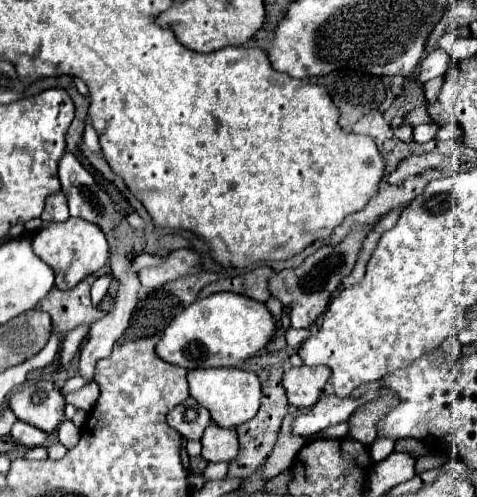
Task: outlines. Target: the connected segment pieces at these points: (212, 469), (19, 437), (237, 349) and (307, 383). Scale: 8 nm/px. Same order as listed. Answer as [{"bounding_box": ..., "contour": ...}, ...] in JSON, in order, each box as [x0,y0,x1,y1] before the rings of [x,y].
[{"bounding_box":[202,462,228,480],"contour":[[[220,462],[220,464],[208,464],[202,474],[206,480],[216,480],[216,478],[224,478],[226,472],[228,472],[228,464]]]},{"bounding_box":[10,422,48,448],"contour":[[[16,422],[10,430],[10,438],[12,438],[12,442],[22,444],[26,448],[36,448],[36,446],[46,446],[48,434],[26,422]]]},{"bounding_box":[156,292,276,370],"contour":[[[220,292],[208,298],[198,298],[194,304],[184,308],[164,330],[156,354],[162,360],[188,370],[240,366],[270,342],[274,328],[276,322],[266,304],[234,292]]]},{"bounding_box":[282,366,330,408],"contour":[[[290,366],[284,370],[282,386],[288,396],[288,404],[296,408],[310,408],[320,394],[324,392],[330,378],[330,370],[326,366],[308,368],[308,366]]]}]

